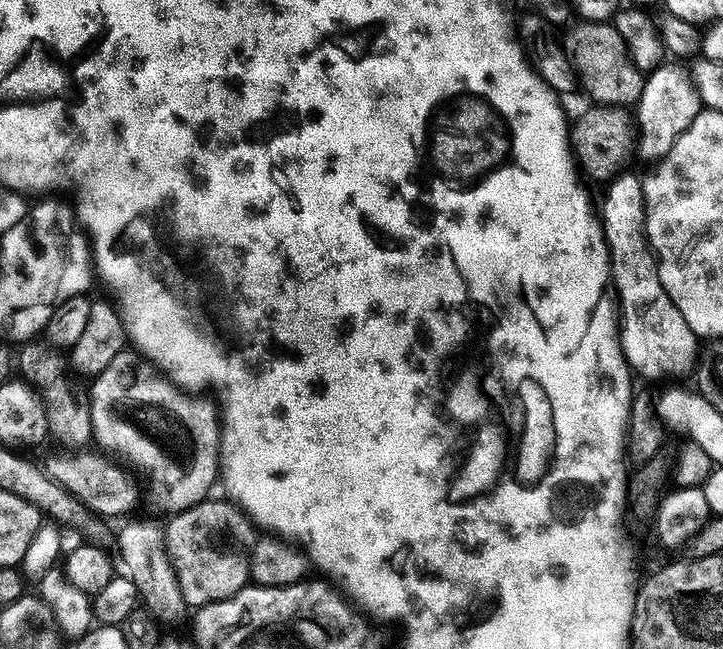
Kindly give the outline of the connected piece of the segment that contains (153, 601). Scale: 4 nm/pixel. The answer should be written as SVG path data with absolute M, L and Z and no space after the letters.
M132 520L120 528L120 560L118 556L119 575L128 576L130 582L140 591L143 607L161 625L180 624L190 615L186 598L178 586L174 566L168 557L166 546L160 548L160 538L164 535L163 527L148 520Z

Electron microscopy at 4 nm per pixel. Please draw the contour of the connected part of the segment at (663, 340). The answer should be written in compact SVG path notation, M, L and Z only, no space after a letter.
M621 174L607 185L608 193L604 196L604 212L602 223L604 236L608 239L608 252L612 255L612 279L615 295L618 297L618 331L620 344L624 347L624 357L628 366L637 377L645 376L648 380L664 380L667 376L684 376L693 371L698 363L698 337L690 326L686 326L686 318L670 302L670 294L660 281L660 266L652 245L648 243L648 235L644 232L644 185L641 177Z

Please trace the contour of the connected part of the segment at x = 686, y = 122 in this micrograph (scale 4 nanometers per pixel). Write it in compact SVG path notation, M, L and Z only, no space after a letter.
M669 61L661 64L649 73L644 81L643 94L634 110L635 123L638 125L638 154L646 160L656 162L664 158L674 142L693 124L694 118L701 112L700 92L697 91L691 71L683 63Z

